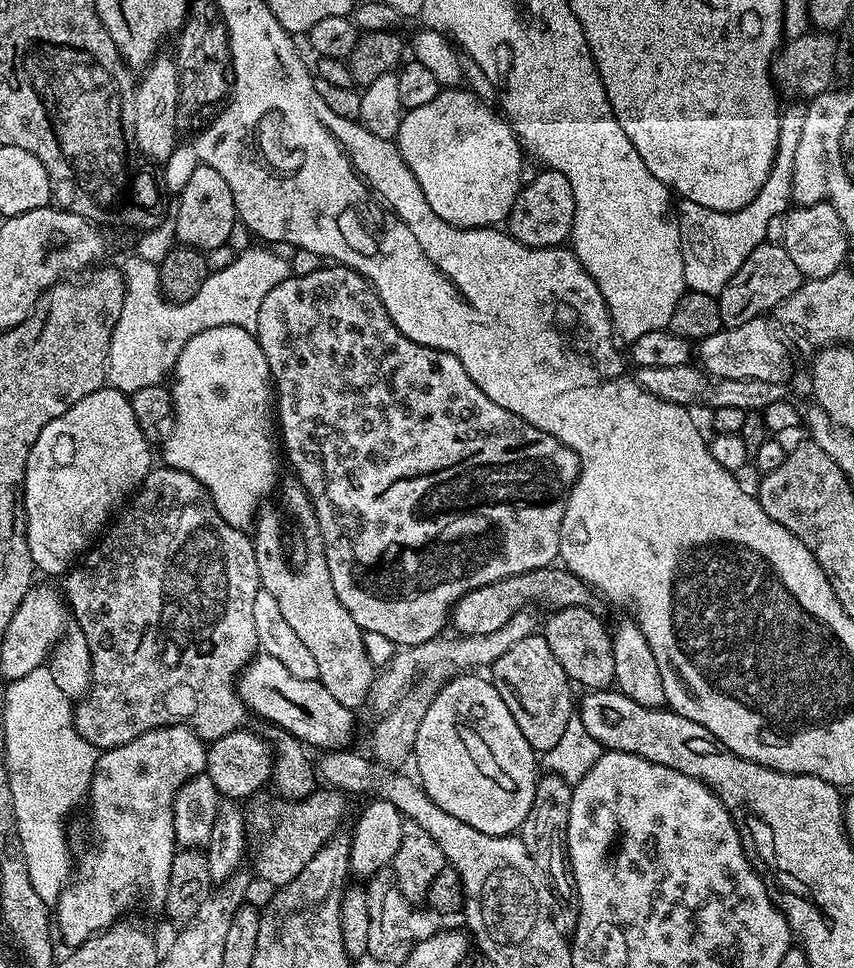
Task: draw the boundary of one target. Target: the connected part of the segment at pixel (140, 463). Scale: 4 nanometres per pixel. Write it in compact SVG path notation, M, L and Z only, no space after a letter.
M111 386L99 388L94 394L86 394L82 402L70 406L66 414L54 418L54 422L50 422L46 430L38 434L38 442L34 442L26 462L24 505L28 519L30 558L39 571L41 568L48 576L63 577L78 558L89 551L90 545L105 531L117 509L139 489L152 471L154 461L152 448L148 444L151 444L149 437L145 436L134 414L131 399Z

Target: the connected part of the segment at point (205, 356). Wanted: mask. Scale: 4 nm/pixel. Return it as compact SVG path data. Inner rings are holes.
M214 326L202 330L202 334L194 334L194 338L182 346L182 354L178 354L176 367L170 373L170 391L172 419L162 440L163 463L169 468L177 468L198 478L198 482L202 482L212 497L218 514L222 514L227 524L235 528L251 529L254 517L265 501L277 491L282 480L282 448L278 443L274 385L266 354L262 354L262 346L253 333L238 326Z

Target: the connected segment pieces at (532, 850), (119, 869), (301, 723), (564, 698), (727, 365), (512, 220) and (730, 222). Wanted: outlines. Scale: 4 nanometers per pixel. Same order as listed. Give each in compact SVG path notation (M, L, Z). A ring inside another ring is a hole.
M541 775L536 781L534 802L530 802L530 814L526 814L518 829L520 841L524 843L530 858L534 858L540 871L548 877L552 895L558 898L561 905L573 903L576 894L576 883L568 863L568 823L572 790L573 785L558 775Z
M167 724L165 728L155 728L134 738L134 742L126 742L97 755L96 769L86 797L86 808L92 811L92 832L96 835L96 845L75 857L74 871L54 902L54 924L59 939L61 936L69 949L76 948L115 924L135 902L136 895L144 896L150 907L163 909L166 890L170 886L170 866L178 851L172 799L176 797L180 785L192 776L201 775L207 767L205 741L186 724Z
M260 652L253 656L236 681L236 692L249 713L277 724L277 729L290 733L309 749L338 750L351 745L348 743L356 728L357 713L337 702L319 680L297 678L282 666L282 662L278 662L278 658L270 658L270 654Z
M543 634L522 638L490 665L490 672L492 685L502 694L502 702L506 702L510 714L514 714L514 722L518 722L518 730L522 730L526 742L538 754L552 750L574 714L574 685L558 658L554 658L550 642L546 642Z
M760 317L750 319L738 327L723 327L718 334L710 334L710 338L699 341L699 367L712 378L787 381L792 368L786 356L787 345L781 337L768 332L766 321L765 317Z
M544 168L520 189L506 221L506 231L528 248L558 248L571 237L574 226L574 190L566 182L566 174Z
M788 102L783 105L778 126L778 150L774 166L762 182L762 190L742 210L719 212L698 206L698 202L680 200L674 211L680 221L680 245L684 263L685 289L700 291L719 297L720 291L738 274L738 266L750 258L752 251L769 239L768 227L779 221L789 211L792 199L792 175L794 174L794 150L802 139L802 129L806 123L807 103Z

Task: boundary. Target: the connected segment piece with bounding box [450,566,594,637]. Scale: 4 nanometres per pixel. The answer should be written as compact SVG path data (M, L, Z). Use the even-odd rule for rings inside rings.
M549 566L530 570L526 573L514 574L501 580L490 582L489 585L478 586L461 598L451 610L450 624L461 637L486 635L506 625L518 611L527 609L532 604L549 604L549 609L582 606L592 608L594 592L583 580L569 572L563 566Z

